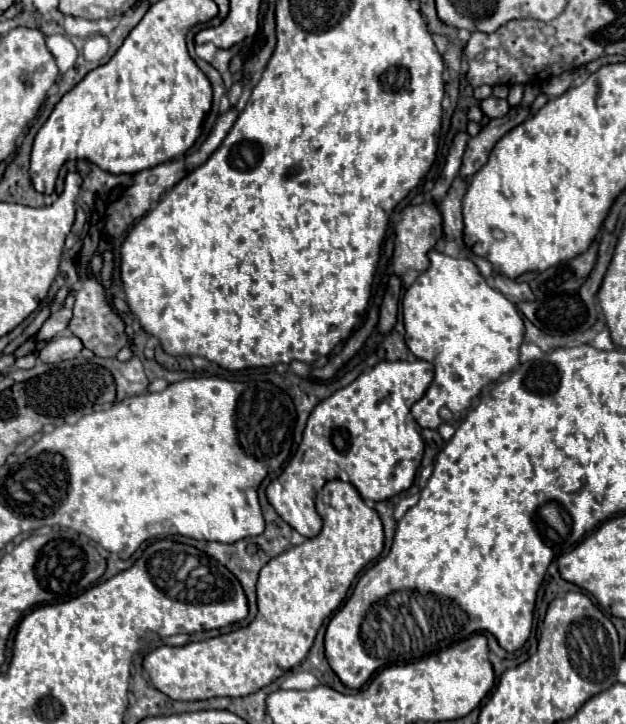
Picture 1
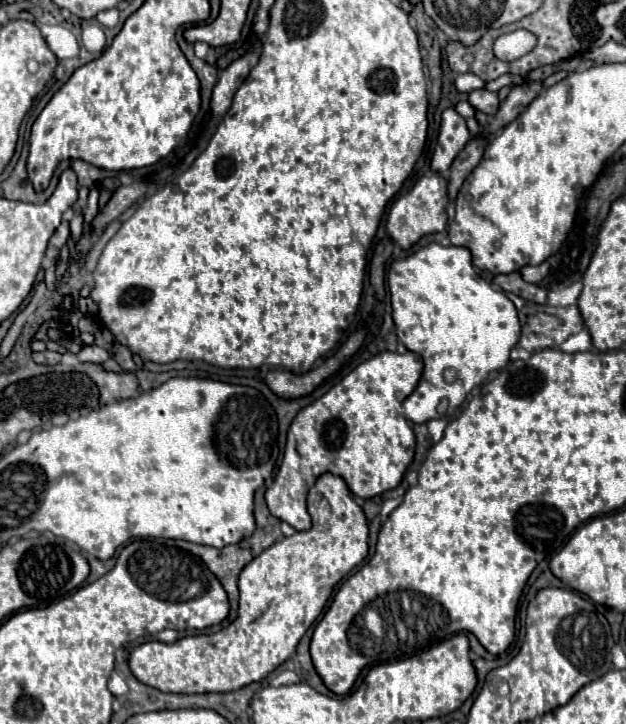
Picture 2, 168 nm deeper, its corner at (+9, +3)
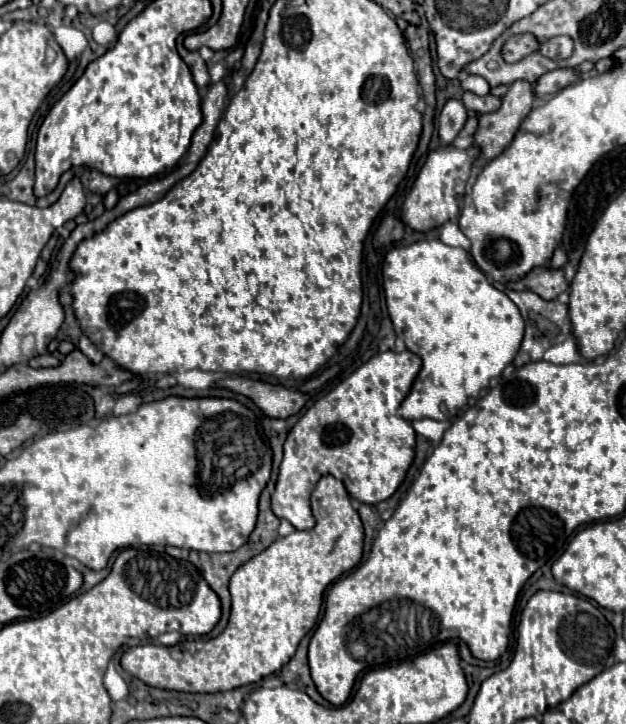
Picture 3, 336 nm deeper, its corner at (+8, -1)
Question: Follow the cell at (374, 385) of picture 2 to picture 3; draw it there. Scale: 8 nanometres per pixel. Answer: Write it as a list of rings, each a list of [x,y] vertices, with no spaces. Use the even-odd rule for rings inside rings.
[[[412,351],[374,355],[298,419],[284,445],[276,491],[271,496],[276,517],[288,519],[296,529],[312,529],[315,519],[310,496],[322,475],[342,479],[350,497],[368,505],[386,501],[398,489],[414,459],[416,431],[396,411],[408,395],[420,367],[422,359]]]

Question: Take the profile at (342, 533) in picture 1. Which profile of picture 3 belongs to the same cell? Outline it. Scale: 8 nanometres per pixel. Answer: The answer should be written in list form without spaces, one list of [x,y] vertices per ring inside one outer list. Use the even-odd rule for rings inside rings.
[[[324,475],[318,481],[318,485],[312,491],[312,513],[316,517],[316,525],[312,529],[294,531],[294,525],[284,519],[278,529],[282,537],[234,571],[234,575],[230,577],[232,611],[226,629],[218,637],[180,641],[174,647],[164,645],[130,647],[120,659],[122,669],[142,679],[146,685],[158,689],[188,691],[188,693],[218,693],[248,683],[256,683],[262,677],[286,665],[290,657],[296,653],[296,647],[302,641],[302,637],[308,635],[308,631],[316,625],[316,619],[319,619],[322,610],[326,587],[344,571],[358,565],[362,557],[362,541],[364,541],[362,521],[356,509],[352,507],[342,481],[334,479],[332,475]]]

